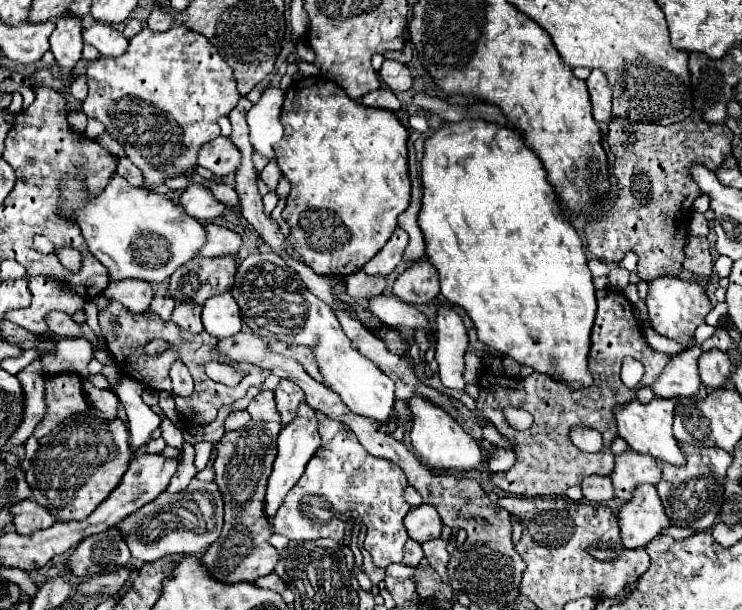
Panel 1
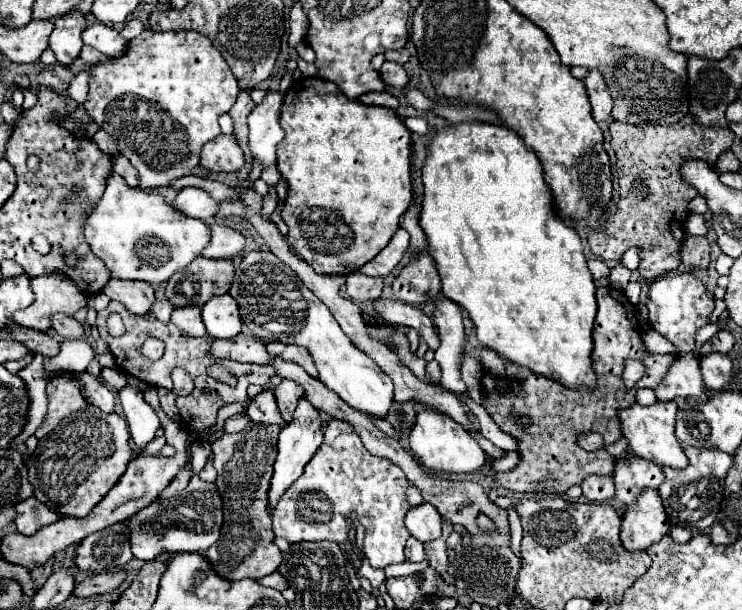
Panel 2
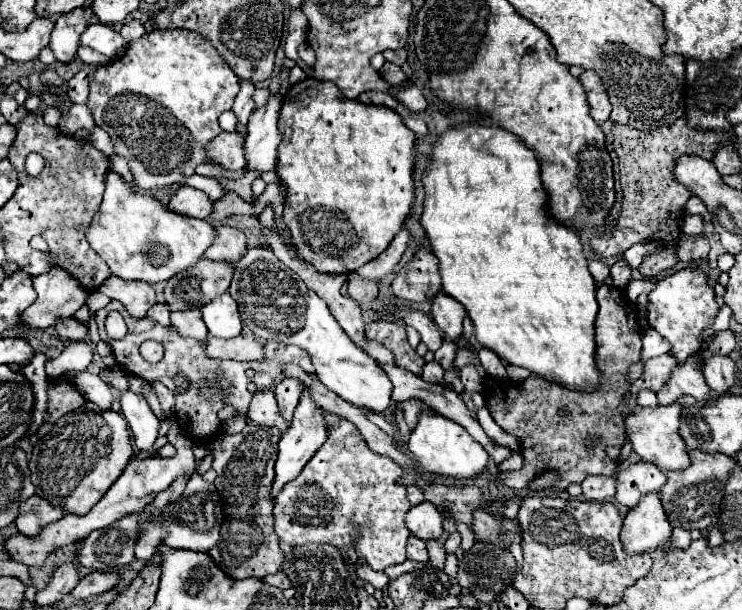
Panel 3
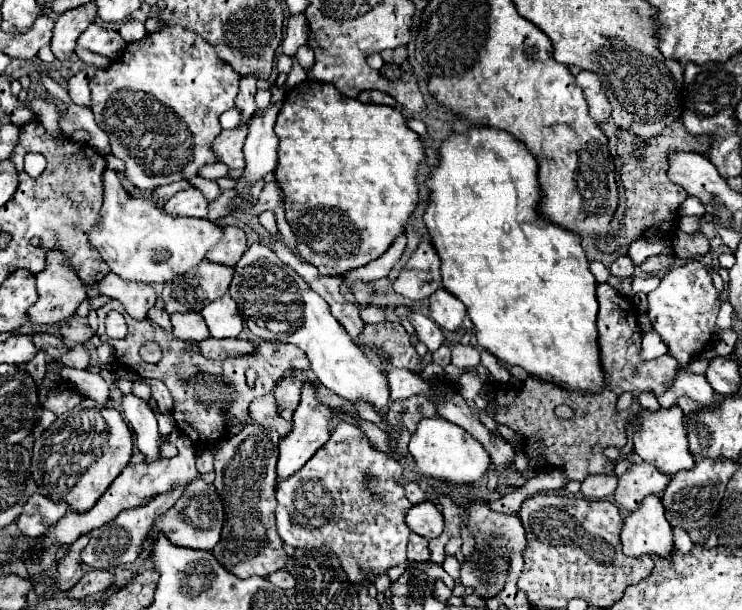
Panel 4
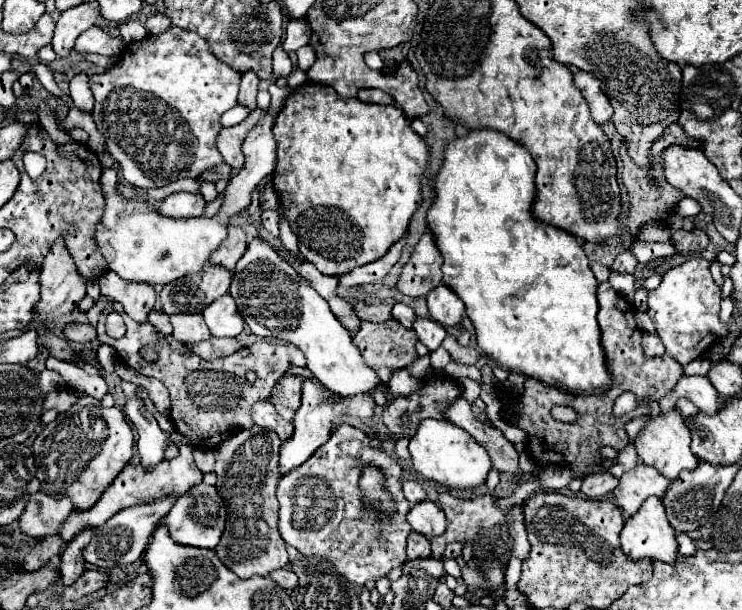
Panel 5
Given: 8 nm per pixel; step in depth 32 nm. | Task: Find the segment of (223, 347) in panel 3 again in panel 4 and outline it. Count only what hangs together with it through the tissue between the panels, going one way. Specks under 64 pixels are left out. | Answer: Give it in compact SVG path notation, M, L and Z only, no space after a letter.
M208 338L198 344L198 350L204 358L230 358L230 356L242 356L252 354L254 344L250 340L242 338Z

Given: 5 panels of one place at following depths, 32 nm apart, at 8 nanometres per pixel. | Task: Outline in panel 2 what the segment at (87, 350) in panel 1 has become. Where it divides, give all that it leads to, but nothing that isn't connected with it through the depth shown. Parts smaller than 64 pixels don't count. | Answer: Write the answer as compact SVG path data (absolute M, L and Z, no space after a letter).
M70 340L62 342L60 354L54 358L44 360L44 368L48 376L62 376L62 374L76 374L84 372L86 366L92 362L94 350L85 340Z

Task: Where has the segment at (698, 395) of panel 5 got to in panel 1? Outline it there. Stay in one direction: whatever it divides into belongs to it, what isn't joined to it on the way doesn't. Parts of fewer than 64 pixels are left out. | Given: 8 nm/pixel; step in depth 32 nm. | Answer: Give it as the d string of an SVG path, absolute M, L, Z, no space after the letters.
M692 346L676 356L672 356L666 370L658 376L652 390L658 398L678 398L678 396L698 396L700 394L700 374L698 374L698 356L702 354L700 346Z

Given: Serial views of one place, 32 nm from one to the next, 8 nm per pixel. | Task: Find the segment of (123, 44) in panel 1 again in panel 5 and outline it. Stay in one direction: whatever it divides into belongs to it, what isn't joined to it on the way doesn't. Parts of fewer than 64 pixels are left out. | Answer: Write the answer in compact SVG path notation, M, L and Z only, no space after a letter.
M98 26L82 32L76 38L74 44L74 52L78 52L80 56L84 54L102 54L102 56L116 56L120 52L120 40L110 38L104 30L100 30Z

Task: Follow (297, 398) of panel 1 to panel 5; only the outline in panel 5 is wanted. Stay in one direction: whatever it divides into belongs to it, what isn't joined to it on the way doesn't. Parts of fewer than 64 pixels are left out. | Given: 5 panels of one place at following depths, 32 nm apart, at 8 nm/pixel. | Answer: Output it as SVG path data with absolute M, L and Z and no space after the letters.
M284 374L274 390L272 390L272 404L276 408L276 412L284 418L284 420L292 420L292 416L296 414L296 408L300 408L300 386L302 386L302 378L296 374Z

